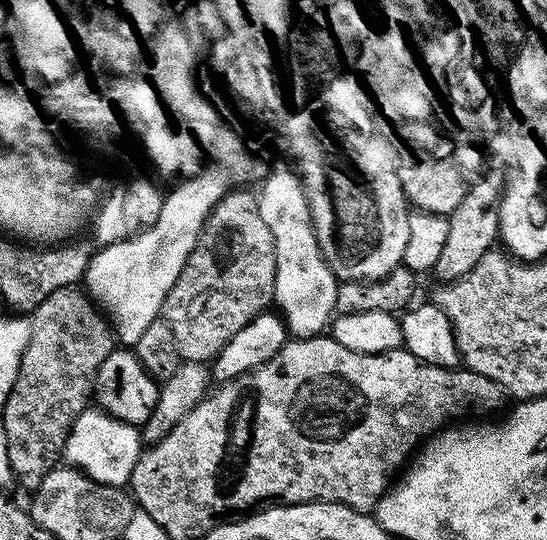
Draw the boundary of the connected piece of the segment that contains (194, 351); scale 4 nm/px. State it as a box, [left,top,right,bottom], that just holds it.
[160,190,275,364]

